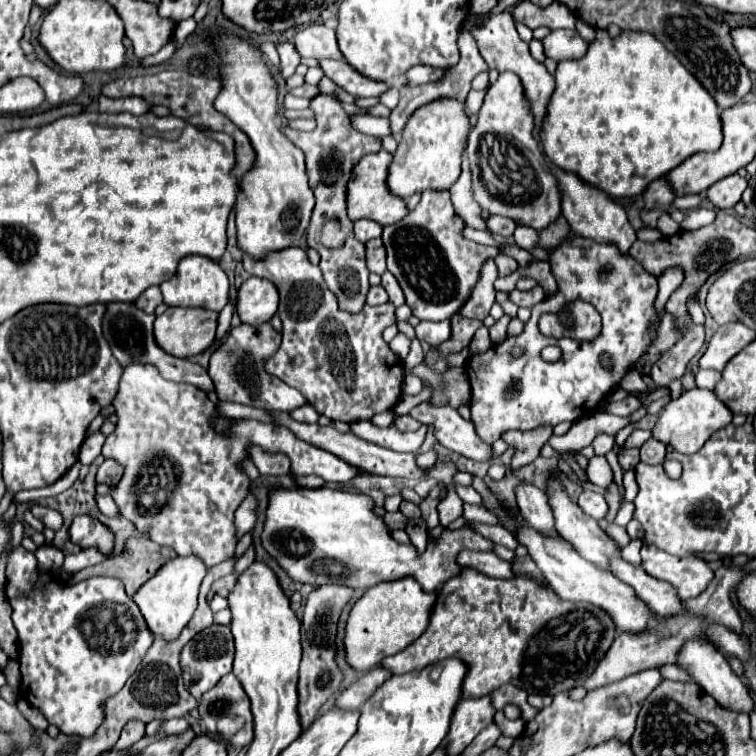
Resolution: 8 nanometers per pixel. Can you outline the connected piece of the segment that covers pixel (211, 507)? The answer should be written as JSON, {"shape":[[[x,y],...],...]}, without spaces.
{"shape":[[[149,364],[125,368],[113,406],[119,422],[115,432],[107,436],[101,454],[125,466],[125,474],[111,494],[121,516],[131,520],[153,542],[173,548],[179,556],[193,554],[207,568],[229,560],[235,552],[233,514],[249,492],[247,476],[237,468],[237,462],[249,456],[249,444],[287,454],[297,476],[315,474],[327,484],[337,484],[359,474],[357,468],[337,456],[299,440],[287,426],[241,420],[231,428],[229,436],[217,434],[209,426],[215,404],[207,394],[189,384],[165,382],[157,368]]]}

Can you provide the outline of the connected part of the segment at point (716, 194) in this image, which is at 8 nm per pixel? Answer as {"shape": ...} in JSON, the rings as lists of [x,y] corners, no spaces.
{"shape":[[[733,174],[733,176],[727,176],[719,182],[715,182],[707,190],[707,198],[717,208],[733,208],[741,200],[741,194],[745,188],[747,188],[747,180],[739,174]]]}

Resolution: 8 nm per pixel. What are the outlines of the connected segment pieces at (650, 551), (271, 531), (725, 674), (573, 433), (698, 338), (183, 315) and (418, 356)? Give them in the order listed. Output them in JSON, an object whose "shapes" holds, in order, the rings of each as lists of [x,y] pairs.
{"shapes":[[[[655,546],[641,548],[641,568],[659,580],[669,582],[681,600],[699,596],[713,578],[709,564],[701,558],[677,558]]],[[[329,486],[317,490],[271,490],[269,506],[265,510],[265,526],[261,532],[261,546],[295,582],[311,586],[345,584],[353,588],[371,588],[379,582],[413,576],[427,592],[439,590],[451,576],[459,574],[461,566],[455,562],[455,556],[463,548],[481,552],[493,550],[491,540],[479,536],[469,528],[463,528],[445,530],[435,544],[427,544],[425,554],[417,556],[415,546],[397,544],[389,536],[383,518],[375,516],[371,508],[373,500],[369,496],[339,492]]],[[[687,642],[685,648],[679,654],[679,664],[681,668],[685,668],[699,684],[701,688],[713,696],[723,708],[735,710],[735,712],[751,712],[753,710],[753,700],[747,692],[747,686],[741,682],[741,678],[729,668],[729,664],[725,662],[723,654],[719,654],[713,646],[705,644],[705,642]]],[[[641,406],[635,414],[631,414],[627,418],[621,418],[621,416],[615,416],[615,414],[595,412],[591,416],[585,416],[581,420],[573,422],[573,426],[569,428],[567,434],[563,434],[563,436],[553,434],[549,446],[557,454],[575,454],[581,448],[589,446],[599,432],[617,434],[623,426],[627,426],[629,422],[639,422],[643,416],[645,416],[645,406]]],[[[693,326],[689,332],[685,332],[685,336],[667,354],[663,354],[659,358],[659,362],[653,366],[653,370],[651,370],[653,384],[663,388],[663,386],[669,386],[671,380],[681,378],[687,362],[703,346],[703,340],[705,340],[703,326]]],[[[171,306],[155,320],[157,344],[177,358],[201,354],[215,340],[217,318],[213,310]]],[[[413,340],[411,342],[411,350],[409,350],[409,356],[407,356],[407,360],[405,360],[405,364],[409,366],[409,364],[419,364],[423,360],[423,348],[421,348],[421,344],[417,342],[417,340]]]]}

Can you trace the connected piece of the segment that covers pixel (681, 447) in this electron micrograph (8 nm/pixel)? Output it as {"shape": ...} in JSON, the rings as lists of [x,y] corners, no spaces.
{"shape":[[[693,388],[683,392],[677,400],[671,400],[663,410],[659,412],[659,420],[653,428],[653,438],[673,446],[677,452],[683,454],[695,454],[713,432],[719,428],[731,424],[733,412],[713,394],[713,390],[703,390],[703,388]]]}

